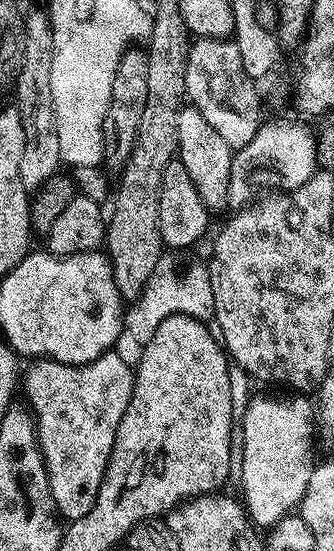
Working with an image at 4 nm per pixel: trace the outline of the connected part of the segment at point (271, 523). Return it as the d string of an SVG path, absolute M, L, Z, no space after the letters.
M287 392L284 398L274 398L271 394L259 394L247 407L242 407L241 418L243 414L243 459L238 459L237 462L237 478L239 474L239 482L243 485L243 495L241 495L241 501L246 509L248 518L251 519L252 523L256 527L262 528L272 528L275 527L286 514L292 513L298 507L299 501L305 496L305 488L309 484L309 476L313 472L315 463L317 461L317 455L315 455L315 418L317 422L317 410L313 405L312 399L310 397L304 396L299 392Z

